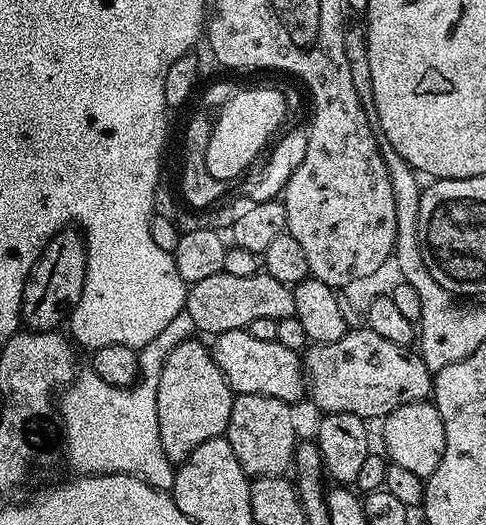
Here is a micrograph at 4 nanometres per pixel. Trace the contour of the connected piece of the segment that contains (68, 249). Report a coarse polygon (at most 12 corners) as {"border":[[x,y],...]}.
{"border":[[47,239],[19,305],[28,330],[59,330],[81,300],[87,244]]}

